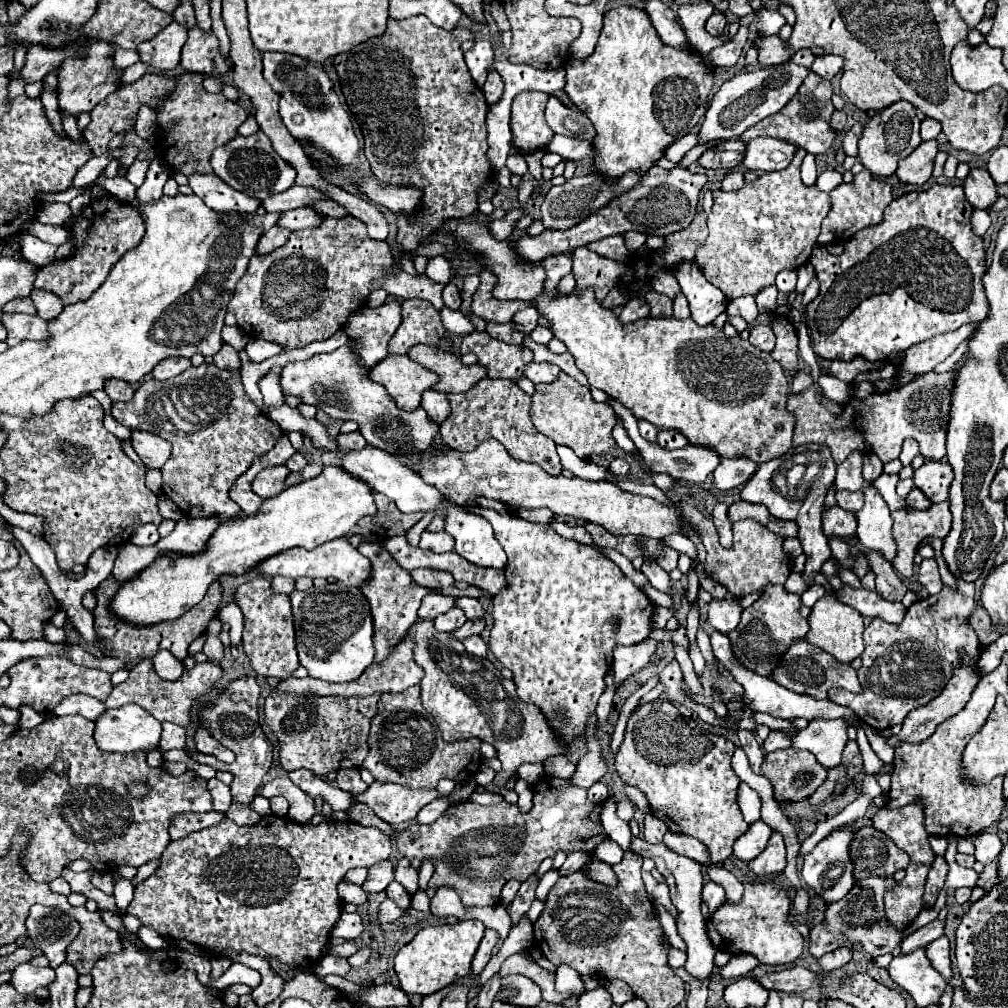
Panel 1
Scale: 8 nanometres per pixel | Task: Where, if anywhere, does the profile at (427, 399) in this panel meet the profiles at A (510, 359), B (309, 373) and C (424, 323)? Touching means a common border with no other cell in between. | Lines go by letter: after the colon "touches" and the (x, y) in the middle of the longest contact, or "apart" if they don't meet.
A: apart
B: touches (428, 415)
C: apart

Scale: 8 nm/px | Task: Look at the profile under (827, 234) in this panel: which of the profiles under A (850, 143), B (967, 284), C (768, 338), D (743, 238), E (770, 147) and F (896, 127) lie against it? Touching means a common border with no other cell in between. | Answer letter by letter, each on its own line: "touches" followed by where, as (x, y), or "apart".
A: apart
B: touches (872, 224)
C: apart
D: touches (823, 217)
E: apart
F: touches (873, 174)

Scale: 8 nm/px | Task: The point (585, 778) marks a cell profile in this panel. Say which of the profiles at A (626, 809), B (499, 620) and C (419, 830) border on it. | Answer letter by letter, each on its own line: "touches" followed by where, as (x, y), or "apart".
A: apart
B: touches (587, 723)
C: touches (575, 785)

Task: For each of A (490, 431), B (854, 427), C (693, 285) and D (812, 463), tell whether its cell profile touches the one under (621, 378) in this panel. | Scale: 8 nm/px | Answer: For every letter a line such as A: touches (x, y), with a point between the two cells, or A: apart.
A: apart
B: touches (793, 418)
C: touches (698, 323)
D: touches (775, 457)

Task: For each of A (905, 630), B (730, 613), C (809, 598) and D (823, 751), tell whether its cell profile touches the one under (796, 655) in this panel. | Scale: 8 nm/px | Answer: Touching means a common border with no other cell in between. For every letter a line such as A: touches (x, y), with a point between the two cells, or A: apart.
A: touches (847, 689)
B: apart
C: apart
D: apart

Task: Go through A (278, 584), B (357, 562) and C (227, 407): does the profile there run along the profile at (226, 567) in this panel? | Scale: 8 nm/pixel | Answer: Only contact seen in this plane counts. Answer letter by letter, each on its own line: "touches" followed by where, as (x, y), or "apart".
A: apart
B: touches (299, 547)
C: touches (230, 519)

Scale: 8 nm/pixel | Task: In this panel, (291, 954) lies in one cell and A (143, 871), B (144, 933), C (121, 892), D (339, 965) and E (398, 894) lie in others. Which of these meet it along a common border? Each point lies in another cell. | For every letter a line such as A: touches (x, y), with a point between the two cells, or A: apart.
A: touches (149, 875)
B: touches (157, 932)
C: touches (130, 900)
D: touches (318, 962)
E: apart

